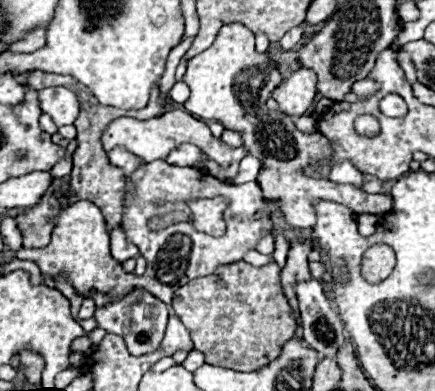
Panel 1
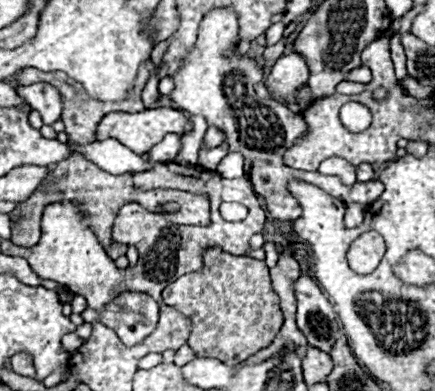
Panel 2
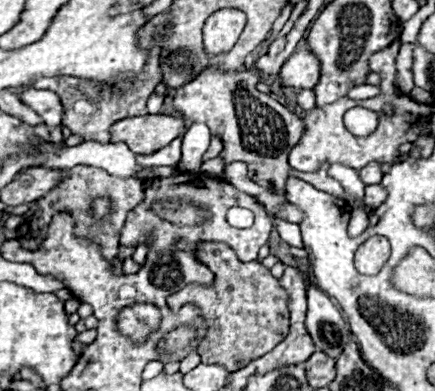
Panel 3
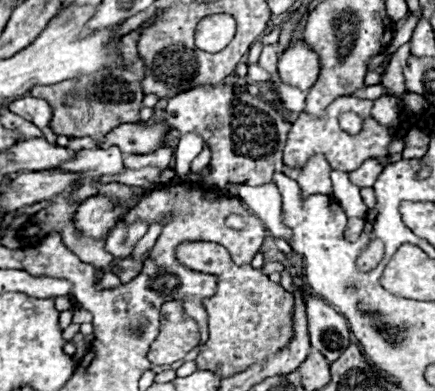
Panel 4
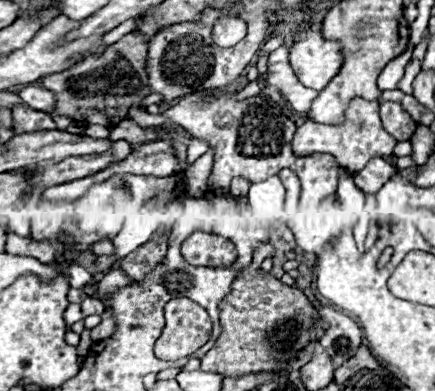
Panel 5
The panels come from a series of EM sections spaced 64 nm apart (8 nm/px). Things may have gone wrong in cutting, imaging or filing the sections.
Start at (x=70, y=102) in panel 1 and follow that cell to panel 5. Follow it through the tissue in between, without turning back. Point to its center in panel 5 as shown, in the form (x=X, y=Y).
(x=37, y=98)

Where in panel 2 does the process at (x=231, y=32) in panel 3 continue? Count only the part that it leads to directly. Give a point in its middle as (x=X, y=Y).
(x=221, y=89)

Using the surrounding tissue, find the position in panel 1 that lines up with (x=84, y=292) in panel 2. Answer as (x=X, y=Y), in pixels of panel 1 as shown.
(x=93, y=296)

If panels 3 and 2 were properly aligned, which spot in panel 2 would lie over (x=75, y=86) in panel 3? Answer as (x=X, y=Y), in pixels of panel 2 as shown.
(x=70, y=80)

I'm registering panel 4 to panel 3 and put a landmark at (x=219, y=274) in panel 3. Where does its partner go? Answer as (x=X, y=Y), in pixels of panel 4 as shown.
(x=216, y=279)

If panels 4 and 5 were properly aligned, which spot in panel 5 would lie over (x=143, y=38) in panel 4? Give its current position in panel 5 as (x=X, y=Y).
(x=156, y=32)

